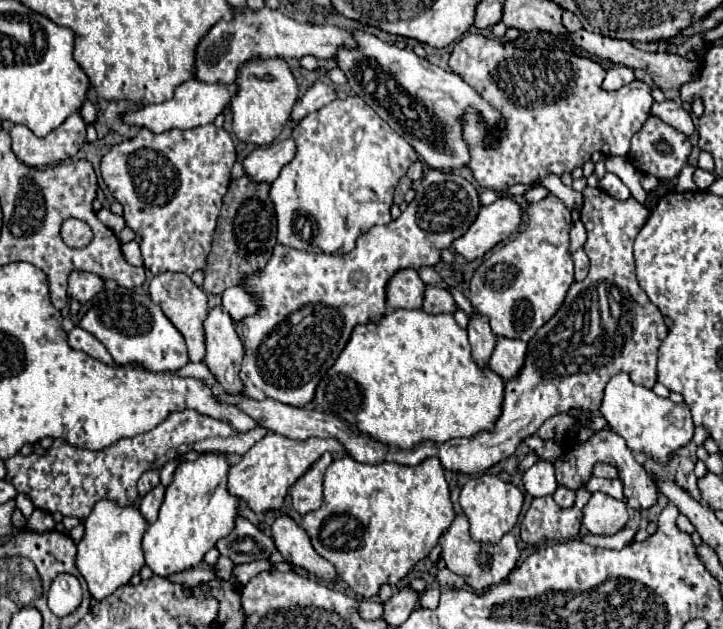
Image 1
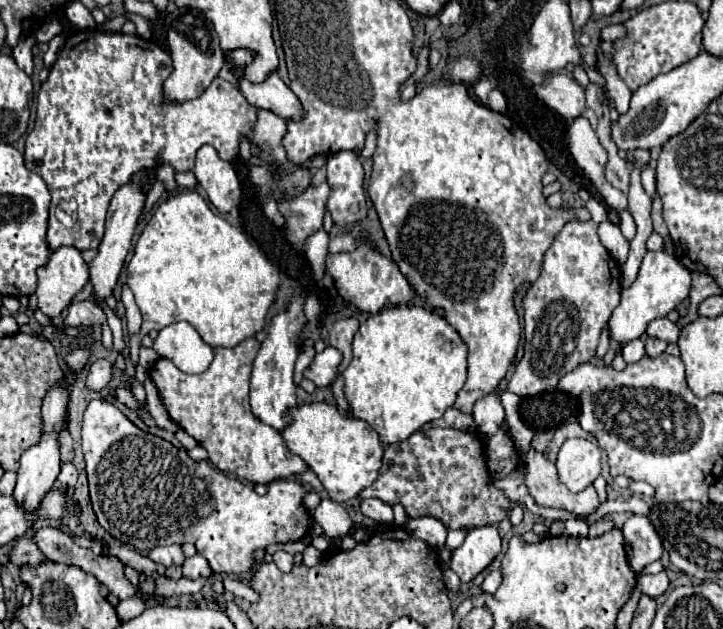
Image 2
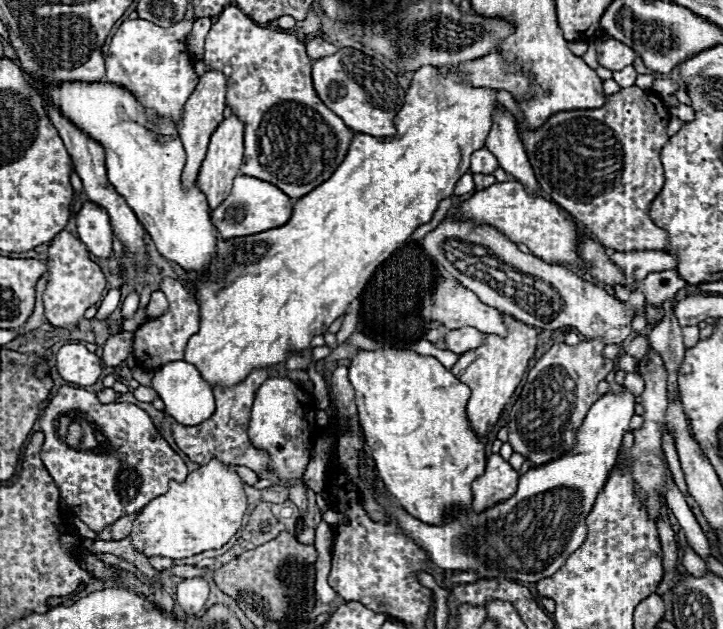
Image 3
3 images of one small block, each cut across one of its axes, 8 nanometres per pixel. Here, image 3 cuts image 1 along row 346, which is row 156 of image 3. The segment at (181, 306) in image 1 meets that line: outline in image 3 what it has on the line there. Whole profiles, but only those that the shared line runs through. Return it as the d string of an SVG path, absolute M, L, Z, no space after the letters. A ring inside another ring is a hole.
M208 70L204 72L204 76L200 78L196 90L192 92L192 96L188 98L188 102L184 104L184 114L182 114L182 128L180 128L180 138L186 150L186 166L184 166L184 186L192 186L200 164L204 162L206 156L206 148L210 142L212 132L218 128L218 124L224 120L224 108L226 108L226 76L220 70Z

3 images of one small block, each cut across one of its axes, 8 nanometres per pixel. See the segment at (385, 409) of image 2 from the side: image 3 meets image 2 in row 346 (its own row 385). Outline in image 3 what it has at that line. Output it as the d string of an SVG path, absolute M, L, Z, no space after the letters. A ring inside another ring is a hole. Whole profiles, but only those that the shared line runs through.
M390 340L378 350L358 350L350 364L350 382L356 390L356 408L364 444L374 460L374 470L386 490L412 516L426 524L448 520L448 508L472 506L472 482L484 474L486 452L466 418L470 388L460 382L434 356L422 356L410 348L396 346Z

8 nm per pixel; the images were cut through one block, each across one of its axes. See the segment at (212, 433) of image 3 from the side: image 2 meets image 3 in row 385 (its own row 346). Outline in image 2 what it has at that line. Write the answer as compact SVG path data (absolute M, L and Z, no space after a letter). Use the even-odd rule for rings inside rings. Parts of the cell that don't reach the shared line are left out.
M248 338L236 348L216 348L210 368L196 376L180 372L166 358L158 358L150 366L148 376L156 384L168 416L208 450L210 462L218 470L254 484L270 484L278 478L302 474L308 466L288 450L280 432L262 424L250 412L248 384L258 350L260 342L256 338Z

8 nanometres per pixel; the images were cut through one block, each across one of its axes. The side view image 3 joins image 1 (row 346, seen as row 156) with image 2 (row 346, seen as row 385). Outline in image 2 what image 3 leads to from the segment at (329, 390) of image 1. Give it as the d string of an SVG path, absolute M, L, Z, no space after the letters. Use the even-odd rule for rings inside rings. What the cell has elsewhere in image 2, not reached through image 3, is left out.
M188 190L160 204L146 224L128 264L128 286L134 292L142 314L140 332L129 336L130 358L136 366L142 338L150 330L162 330L164 326L180 320L192 324L200 338L212 348L234 348L246 338L254 338L264 330L266 314L276 302L276 294L280 290L280 272L240 228L228 224L222 216L216 216L198 192Z

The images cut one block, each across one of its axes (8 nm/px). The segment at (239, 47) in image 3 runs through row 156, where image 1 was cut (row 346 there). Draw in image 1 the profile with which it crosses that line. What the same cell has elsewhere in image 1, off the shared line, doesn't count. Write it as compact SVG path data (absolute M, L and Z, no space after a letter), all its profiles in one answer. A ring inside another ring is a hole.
M428 170L416 190L414 200L416 202L410 202L400 218L392 220L388 226L372 226L366 234L362 234L356 242L356 248L348 254L310 254L278 244L262 274L252 274L244 280L244 286L250 292L258 294L260 302L260 312L256 316L250 316L236 324L236 332L240 334L244 350L250 350L244 354L240 368L240 380L244 384L242 392L246 396L252 396L256 400L274 398L290 406L306 406L314 398L316 384L336 362L340 348L344 348L344 344L348 342L352 328L356 324L366 324L384 316L388 280L404 268L434 268L442 260L442 250L452 248L452 242L466 234L480 212L480 198L474 184L460 174L442 170Z

